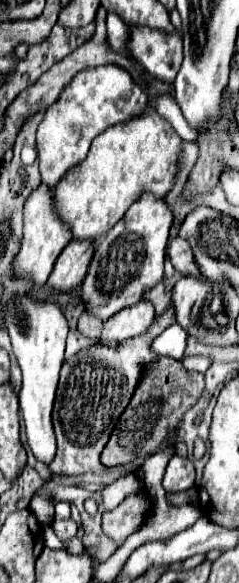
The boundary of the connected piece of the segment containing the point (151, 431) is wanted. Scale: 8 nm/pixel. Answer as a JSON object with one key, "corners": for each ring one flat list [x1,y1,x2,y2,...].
{"corners":[[162,356,156,362,156,366,144,376,140,386,136,388,128,408,120,416,120,420,110,436,110,442,106,444,106,448,100,456,100,462,106,468,110,468,110,466,128,464,136,458,146,456,148,452,154,452,160,446,160,442,168,434,172,434,172,430,178,426,184,412,198,402,202,390,204,390,204,376,202,374,198,374,198,372,190,374,182,366,182,362]]}

